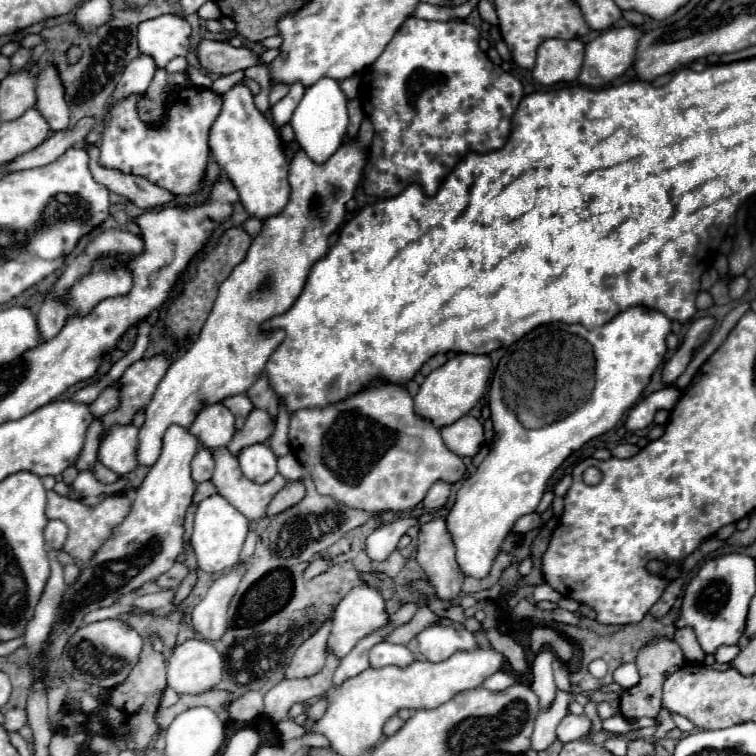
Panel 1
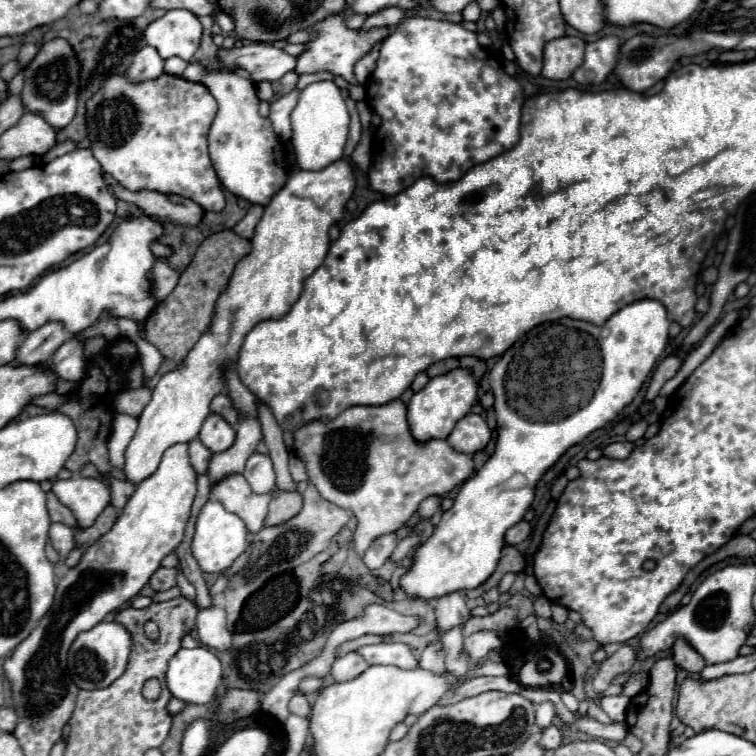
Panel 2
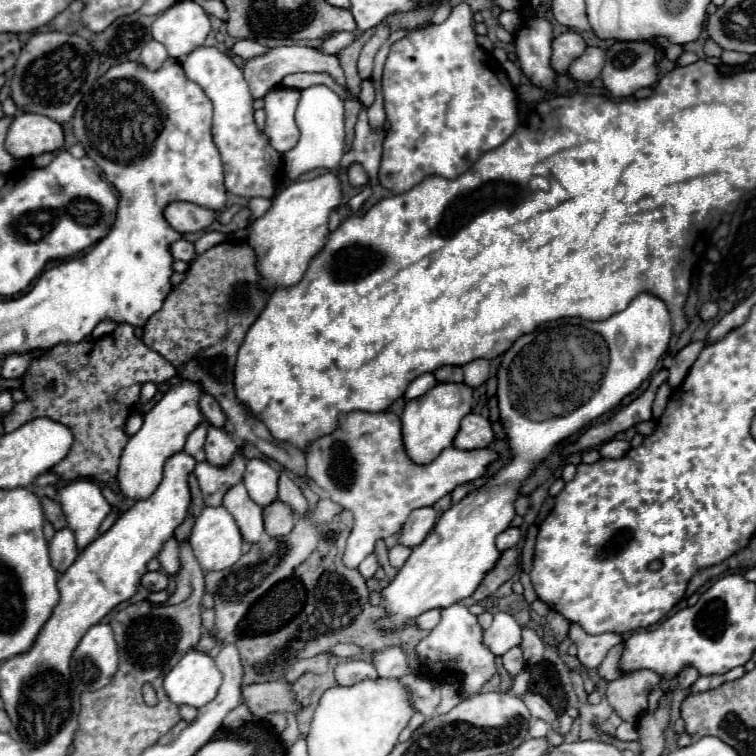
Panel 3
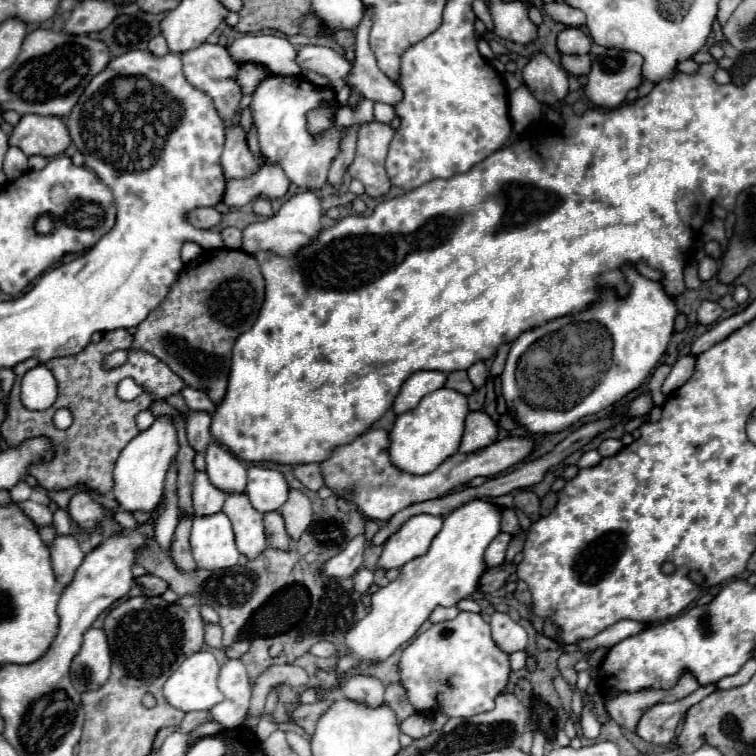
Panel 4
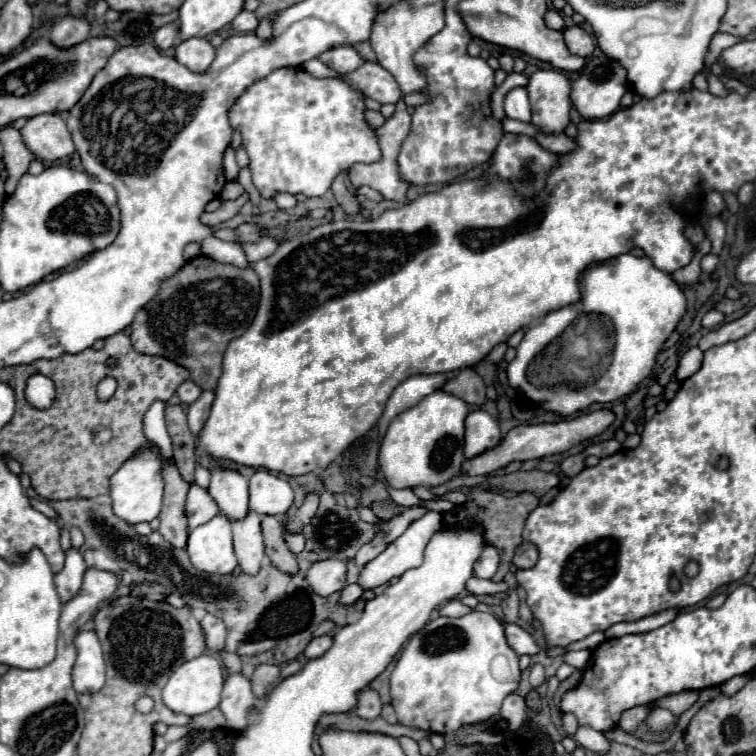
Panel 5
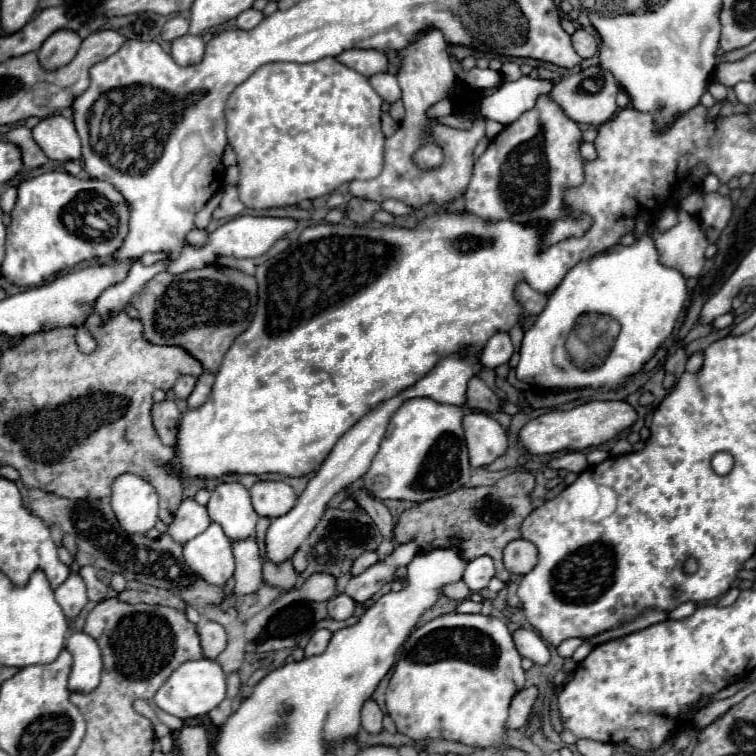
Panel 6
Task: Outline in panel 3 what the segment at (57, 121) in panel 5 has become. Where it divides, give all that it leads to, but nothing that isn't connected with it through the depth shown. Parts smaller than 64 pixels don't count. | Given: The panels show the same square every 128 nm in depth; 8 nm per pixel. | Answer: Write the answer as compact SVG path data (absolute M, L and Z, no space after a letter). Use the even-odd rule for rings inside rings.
M18 114L6 136L6 150L14 158L32 158L44 152L56 152L62 144L62 126L40 114Z

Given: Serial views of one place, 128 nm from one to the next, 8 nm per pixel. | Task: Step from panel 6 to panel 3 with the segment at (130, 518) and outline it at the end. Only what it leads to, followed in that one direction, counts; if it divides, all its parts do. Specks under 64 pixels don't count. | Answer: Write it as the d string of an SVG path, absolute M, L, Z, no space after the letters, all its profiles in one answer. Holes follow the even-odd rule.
M184 380L174 386L170 386L164 396L152 406L152 410L144 412L144 424L142 428L128 440L122 458L120 458L120 470L118 470L118 484L120 492L130 500L144 500L152 496L152 492L158 488L162 480L162 468L168 456L180 452L186 444L188 434L202 422L206 422L202 410L200 410L200 396L204 394L202 384Z

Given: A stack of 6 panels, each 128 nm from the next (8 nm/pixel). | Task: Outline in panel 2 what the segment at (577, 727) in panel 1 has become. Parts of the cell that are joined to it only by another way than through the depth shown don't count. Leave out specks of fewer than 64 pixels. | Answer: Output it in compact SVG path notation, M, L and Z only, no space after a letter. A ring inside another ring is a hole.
M548 726L544 730L544 736L542 736L542 746L544 748L558 748L560 744L564 742L564 732L560 726Z

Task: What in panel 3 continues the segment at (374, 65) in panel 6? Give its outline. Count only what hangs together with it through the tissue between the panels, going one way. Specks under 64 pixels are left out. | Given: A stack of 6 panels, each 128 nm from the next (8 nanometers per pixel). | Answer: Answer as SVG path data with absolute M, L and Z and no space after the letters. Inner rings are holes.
M276 46L276 48L270 48L268 52L264 52L260 56L254 56L250 60L246 60L246 66L244 66L244 76L250 84L250 90L252 90L254 98L262 98L264 90L268 90L272 86L278 86L282 82L282 78L286 74L292 74L292 72L328 72L330 76L334 76L334 80L340 86L346 86L344 72L342 72L340 62L336 60L336 56L322 54L316 48L306 48L306 46Z

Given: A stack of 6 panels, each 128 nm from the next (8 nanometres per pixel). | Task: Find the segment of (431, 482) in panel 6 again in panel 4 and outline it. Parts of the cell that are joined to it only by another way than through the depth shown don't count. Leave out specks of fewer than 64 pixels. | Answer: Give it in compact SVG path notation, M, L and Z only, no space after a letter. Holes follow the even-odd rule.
M440 388L426 394L414 410L408 410L396 418L394 428L390 430L390 460L400 470L410 474L428 474L436 470L448 456L458 452L468 412L468 398L456 390Z

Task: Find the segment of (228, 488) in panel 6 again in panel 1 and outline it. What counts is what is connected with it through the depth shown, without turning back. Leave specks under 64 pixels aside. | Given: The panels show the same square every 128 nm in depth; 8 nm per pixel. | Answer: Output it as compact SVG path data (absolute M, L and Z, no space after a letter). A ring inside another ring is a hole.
M206 404L198 410L194 422L190 424L190 432L200 438L200 442L214 450L220 446L228 446L228 442L234 438L234 416L232 412L222 404Z

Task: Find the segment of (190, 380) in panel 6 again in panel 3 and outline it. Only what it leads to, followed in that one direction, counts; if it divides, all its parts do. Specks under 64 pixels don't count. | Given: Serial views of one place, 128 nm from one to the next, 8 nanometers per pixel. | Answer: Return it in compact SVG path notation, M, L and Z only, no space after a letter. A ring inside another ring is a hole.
M202 394L202 398L200 398L200 408L202 408L202 412L204 412L204 416L206 416L206 420L208 420L210 424L214 424L214 426L218 426L218 428L222 428L222 426L226 424L226 414L222 412L222 408L220 408L220 404L216 402L214 396Z

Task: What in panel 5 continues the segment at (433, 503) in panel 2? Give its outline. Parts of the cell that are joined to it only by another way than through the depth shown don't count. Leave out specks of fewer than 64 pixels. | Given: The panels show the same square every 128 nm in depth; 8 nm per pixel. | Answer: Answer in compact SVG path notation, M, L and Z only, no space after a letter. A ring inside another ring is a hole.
M428 512L428 514L422 516L420 520L412 522L412 524L408 526L408 530L406 530L400 538L396 538L382 554L378 554L372 562L368 562L368 564L364 566L364 570L362 570L362 574L360 574L360 578L358 578L358 584L360 584L364 590L372 590L372 588L376 588L376 586L380 586L380 584L390 582L390 578L398 578L398 576L402 576L406 570L420 566L420 564L424 562L424 548L426 548L428 540L432 538L432 534L434 534L436 530L442 528L442 518L444 518L444 516L442 516L440 512Z

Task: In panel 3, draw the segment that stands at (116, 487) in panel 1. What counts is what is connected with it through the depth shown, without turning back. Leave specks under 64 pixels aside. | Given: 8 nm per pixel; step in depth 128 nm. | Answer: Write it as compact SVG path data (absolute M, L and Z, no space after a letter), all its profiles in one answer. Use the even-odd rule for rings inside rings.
M76 480L62 486L58 490L58 502L68 528L74 530L78 550L84 550L100 534L98 528L112 506L102 496L100 486L92 480Z

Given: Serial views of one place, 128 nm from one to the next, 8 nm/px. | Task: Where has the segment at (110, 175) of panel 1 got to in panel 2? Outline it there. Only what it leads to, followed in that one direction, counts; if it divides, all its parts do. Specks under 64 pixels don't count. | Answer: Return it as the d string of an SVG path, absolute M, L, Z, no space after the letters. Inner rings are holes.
M104 174L104 180L112 186L116 198L134 204L138 210L142 210L146 216L158 216L170 222L178 222L178 224L198 224L202 218L202 206L198 206L196 202L192 202L190 198L182 198L182 196L168 196L162 192L152 192L152 190L138 190L138 192L130 192L124 186L120 186L110 174Z

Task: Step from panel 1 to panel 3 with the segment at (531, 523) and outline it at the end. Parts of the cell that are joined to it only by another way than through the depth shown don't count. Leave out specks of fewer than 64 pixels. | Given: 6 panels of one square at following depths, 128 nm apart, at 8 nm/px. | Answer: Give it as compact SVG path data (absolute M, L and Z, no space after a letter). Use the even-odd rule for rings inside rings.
M510 526L508 530L504 530L504 532L496 538L496 548L498 548L500 552L504 552L504 550L508 550L508 548L518 546L520 540L522 540L522 530L516 528L516 526Z

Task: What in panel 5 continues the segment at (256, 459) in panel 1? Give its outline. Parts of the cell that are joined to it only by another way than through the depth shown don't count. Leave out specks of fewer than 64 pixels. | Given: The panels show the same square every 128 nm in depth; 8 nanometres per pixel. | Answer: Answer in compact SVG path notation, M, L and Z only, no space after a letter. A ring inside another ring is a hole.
M256 470L250 476L250 510L258 514L280 516L292 506L292 486L268 470Z

